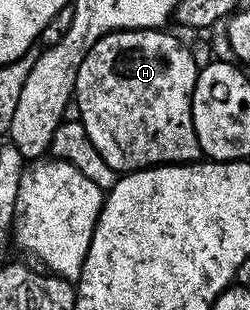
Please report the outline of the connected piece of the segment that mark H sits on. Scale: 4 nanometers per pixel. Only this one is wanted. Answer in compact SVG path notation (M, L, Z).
M136 29L133 31L110 31L81 61L81 69L77 69L77 85L73 96L74 110L79 110L77 119L83 123L85 133L93 148L97 149L105 164L113 168L115 172L126 173L128 171L141 171L144 167L162 167L165 163L194 163L203 155L201 145L197 141L197 133L193 129L193 117L191 116L191 94L195 88L195 77L197 74L197 62L191 56L191 51L175 35L170 35L167 29Z

